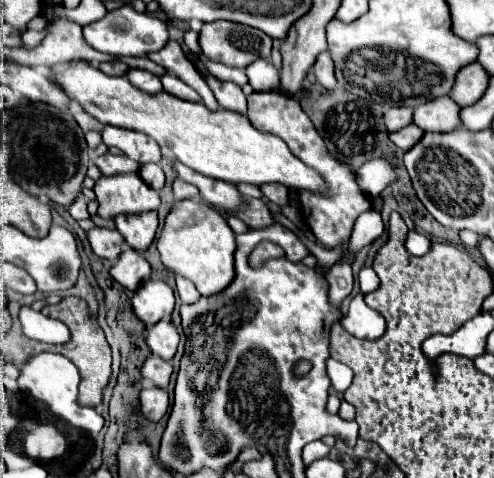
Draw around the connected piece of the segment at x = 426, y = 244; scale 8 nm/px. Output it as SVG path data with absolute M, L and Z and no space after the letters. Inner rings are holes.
M411 230L409 236L407 236L407 244L405 246L413 256L425 256L431 250L431 240L425 234L419 234L419 232Z

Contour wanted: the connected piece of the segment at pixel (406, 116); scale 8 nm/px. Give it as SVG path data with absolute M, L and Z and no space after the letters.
M391 108L385 112L383 120L389 132L397 132L399 128L411 124L411 116L413 116L413 108Z

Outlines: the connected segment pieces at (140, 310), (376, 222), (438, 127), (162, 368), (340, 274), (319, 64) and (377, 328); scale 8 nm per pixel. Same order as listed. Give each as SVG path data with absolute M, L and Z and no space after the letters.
M147 280L147 284L135 292L131 304L135 314L151 328L161 318L171 316L175 307L174 291L163 280Z
M367 210L363 212L353 228L353 234L349 238L349 252L355 254L359 252L363 246L371 244L377 236L383 234L383 222L377 210Z
M441 96L439 100L429 100L427 104L415 108L413 124L423 128L425 132L453 132L459 128L459 104L449 96Z
M149 356L141 368L143 378L149 380L153 386L159 386L159 388L167 388L169 380L171 380L171 372L173 372L171 362L167 362L159 356Z
M335 264L327 272L327 282L329 282L329 300L335 308L341 308L341 302L351 294L353 290L353 271L351 264Z
M325 50L317 56L317 62L315 62L315 76L317 76L317 82L321 82L327 90L333 90L337 80L335 80L335 68L333 68L333 60L331 60L331 54Z
M357 294L353 298L353 302L349 306L349 314L343 316L341 324L355 338L369 338L369 340L381 338L387 328L385 318L379 312L371 310L367 304L363 304L361 294Z

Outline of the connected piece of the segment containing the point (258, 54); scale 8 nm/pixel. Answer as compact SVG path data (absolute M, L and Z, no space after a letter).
M227 20L203 24L199 44L209 60L235 68L247 68L251 62L271 56L271 38L265 32Z

